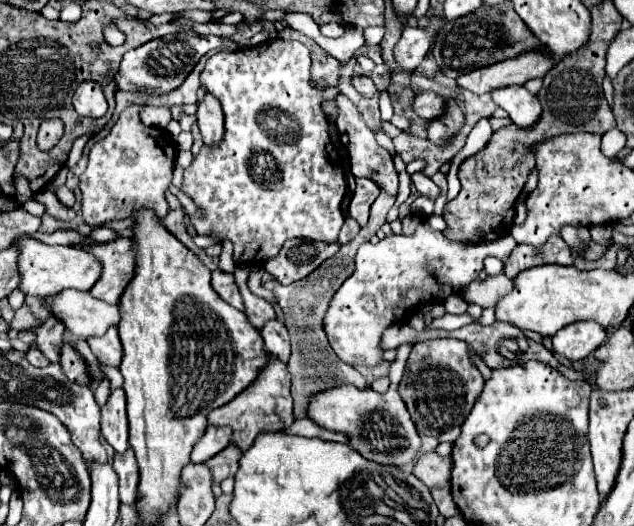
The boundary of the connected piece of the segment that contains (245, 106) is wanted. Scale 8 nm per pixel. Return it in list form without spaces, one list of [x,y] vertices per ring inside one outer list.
[[[275,38],[275,40],[267,40],[259,46],[253,48],[237,48],[233,52],[223,50],[215,56],[211,56],[205,64],[205,70],[201,72],[201,82],[207,88],[207,92],[211,92],[223,106],[223,114],[225,114],[225,134],[223,134],[223,142],[217,146],[209,148],[209,154],[197,154],[193,158],[193,162],[185,168],[183,174],[183,186],[181,192],[187,194],[197,208],[201,208],[201,216],[199,214],[191,214],[191,224],[195,228],[197,234],[201,236],[211,236],[215,244],[223,244],[225,240],[233,242],[233,262],[237,266],[241,264],[255,264],[255,262],[267,262],[269,258],[279,254],[279,248],[283,246],[285,240],[289,238],[311,238],[311,240],[325,240],[325,242],[335,242],[337,234],[345,222],[343,210],[341,210],[341,202],[347,194],[347,182],[345,182],[345,168],[343,162],[337,154],[337,150],[333,148],[331,140],[329,140],[329,130],[327,130],[327,116],[323,112],[321,102],[323,100],[333,100],[339,90],[337,88],[327,88],[327,90],[317,90],[311,86],[309,80],[309,66],[311,66],[311,58],[309,58],[309,50],[305,44],[297,42],[297,40],[283,40],[283,38]]]

